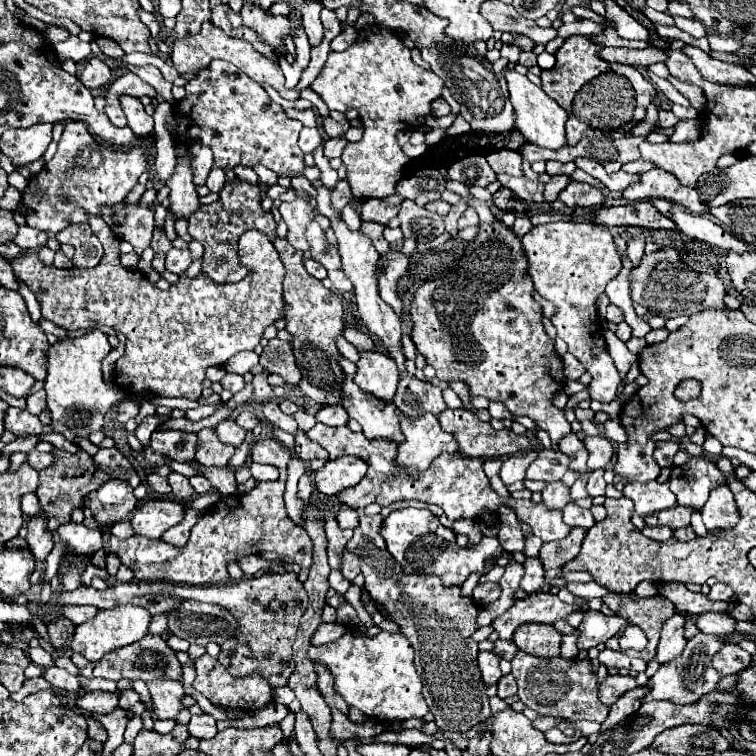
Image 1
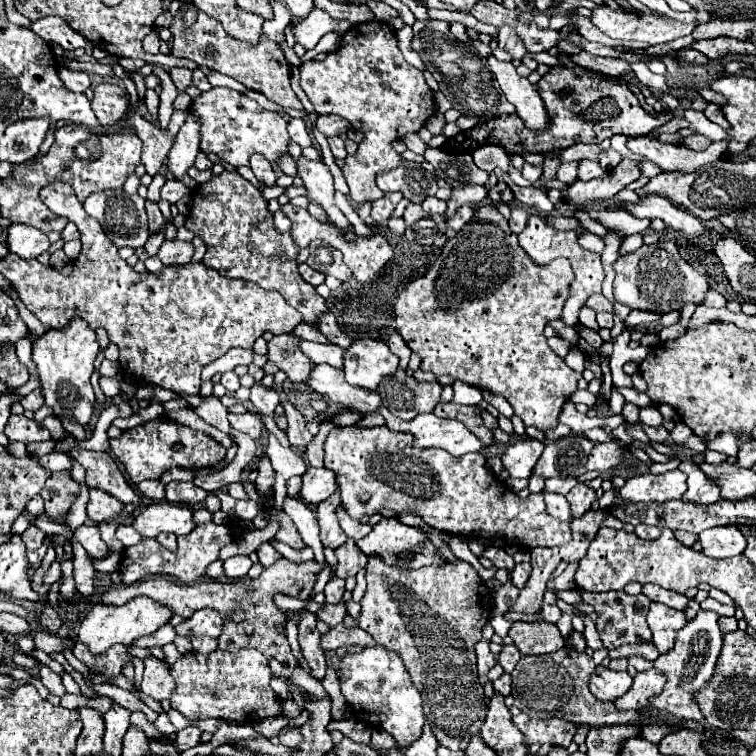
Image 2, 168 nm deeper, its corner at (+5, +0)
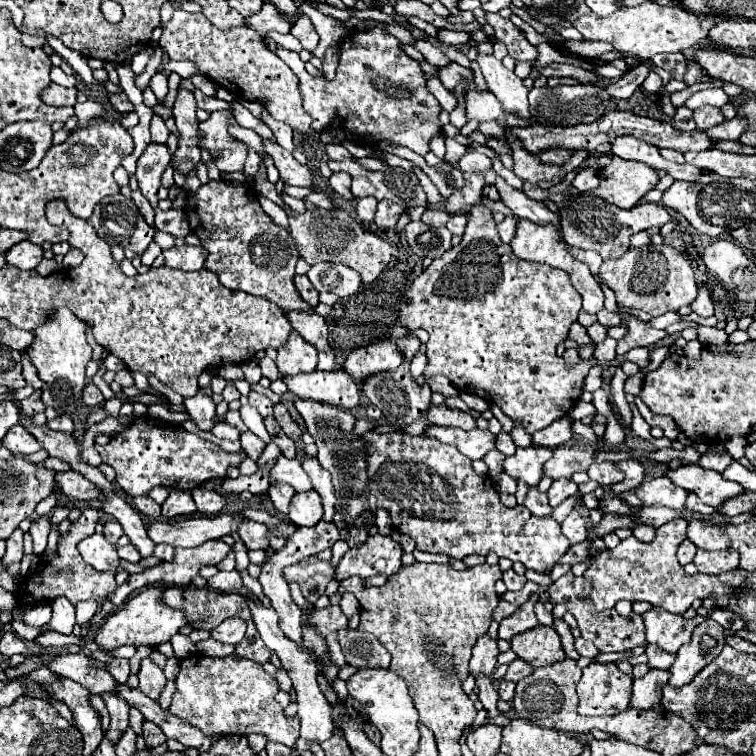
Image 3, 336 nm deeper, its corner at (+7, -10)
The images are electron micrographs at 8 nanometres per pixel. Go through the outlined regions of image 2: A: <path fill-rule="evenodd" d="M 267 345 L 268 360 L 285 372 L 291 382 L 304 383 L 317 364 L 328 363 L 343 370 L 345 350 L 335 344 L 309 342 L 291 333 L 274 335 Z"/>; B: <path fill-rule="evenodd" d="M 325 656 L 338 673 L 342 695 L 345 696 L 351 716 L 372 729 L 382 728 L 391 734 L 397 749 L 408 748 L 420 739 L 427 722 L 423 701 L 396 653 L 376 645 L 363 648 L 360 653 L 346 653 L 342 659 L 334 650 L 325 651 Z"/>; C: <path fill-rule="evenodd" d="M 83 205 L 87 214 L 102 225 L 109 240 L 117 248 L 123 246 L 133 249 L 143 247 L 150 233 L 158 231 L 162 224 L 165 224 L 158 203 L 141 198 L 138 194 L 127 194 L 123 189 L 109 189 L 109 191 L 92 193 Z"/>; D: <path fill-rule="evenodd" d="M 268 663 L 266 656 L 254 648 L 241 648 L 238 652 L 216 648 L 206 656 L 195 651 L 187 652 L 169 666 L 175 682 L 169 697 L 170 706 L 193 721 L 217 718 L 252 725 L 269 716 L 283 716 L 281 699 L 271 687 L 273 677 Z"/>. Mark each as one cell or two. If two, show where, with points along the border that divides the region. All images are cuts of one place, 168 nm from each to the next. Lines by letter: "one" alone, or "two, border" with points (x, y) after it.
A: two, border (301, 340), (299, 347), (315, 364)
B: one
C: two, border (146, 199), (144, 208), (147, 228), (151, 232)
D: one

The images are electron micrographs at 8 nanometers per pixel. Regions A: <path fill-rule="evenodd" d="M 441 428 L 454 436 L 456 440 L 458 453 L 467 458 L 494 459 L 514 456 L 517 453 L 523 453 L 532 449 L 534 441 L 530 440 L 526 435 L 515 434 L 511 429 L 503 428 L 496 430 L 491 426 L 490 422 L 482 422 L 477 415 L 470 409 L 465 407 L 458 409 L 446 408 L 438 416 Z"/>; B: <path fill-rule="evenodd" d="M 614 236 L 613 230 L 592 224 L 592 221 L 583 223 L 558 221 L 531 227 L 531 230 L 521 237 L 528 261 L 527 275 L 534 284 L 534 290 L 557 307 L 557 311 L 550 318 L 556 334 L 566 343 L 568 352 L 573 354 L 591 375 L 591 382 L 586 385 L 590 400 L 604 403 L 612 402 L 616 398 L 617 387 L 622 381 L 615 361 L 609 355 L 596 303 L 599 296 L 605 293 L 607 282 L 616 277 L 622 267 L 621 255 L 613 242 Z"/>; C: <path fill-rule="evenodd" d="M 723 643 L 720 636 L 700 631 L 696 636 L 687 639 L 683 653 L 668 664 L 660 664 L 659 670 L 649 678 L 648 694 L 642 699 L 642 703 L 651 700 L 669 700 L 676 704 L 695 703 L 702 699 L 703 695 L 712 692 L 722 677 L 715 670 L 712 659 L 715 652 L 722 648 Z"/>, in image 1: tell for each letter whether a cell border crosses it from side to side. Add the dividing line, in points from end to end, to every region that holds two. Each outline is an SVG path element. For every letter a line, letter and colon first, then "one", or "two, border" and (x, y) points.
A: one
B: one
C: one

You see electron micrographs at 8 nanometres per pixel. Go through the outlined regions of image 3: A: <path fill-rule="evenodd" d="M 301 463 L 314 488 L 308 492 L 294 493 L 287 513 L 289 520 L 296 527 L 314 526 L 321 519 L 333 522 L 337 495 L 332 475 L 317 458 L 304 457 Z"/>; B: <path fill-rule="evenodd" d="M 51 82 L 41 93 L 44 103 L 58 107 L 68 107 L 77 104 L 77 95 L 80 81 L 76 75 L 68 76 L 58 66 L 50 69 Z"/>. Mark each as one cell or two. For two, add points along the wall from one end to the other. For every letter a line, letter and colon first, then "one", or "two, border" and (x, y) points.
A: two, border (312, 489), (319, 495), (321, 500), (322, 518)
B: two, border (51, 82), (64, 85), (77, 87)

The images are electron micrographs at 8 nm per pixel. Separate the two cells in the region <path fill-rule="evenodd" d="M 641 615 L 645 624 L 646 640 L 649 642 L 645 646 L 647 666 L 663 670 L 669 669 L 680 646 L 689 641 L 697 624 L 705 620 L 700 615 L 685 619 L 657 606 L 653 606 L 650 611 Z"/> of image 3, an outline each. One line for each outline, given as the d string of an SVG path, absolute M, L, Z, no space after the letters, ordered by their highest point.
M653 606L650 611L641 615L645 624L647 642L659 646L664 653L672 655L676 655L680 646L689 641L697 624L705 620L700 615L685 619L681 615L672 614L657 606Z
M648 643L645 647L645 654L648 657L647 666L649 668L666 670L674 663L676 656L664 653L664 650L660 649L659 646Z

